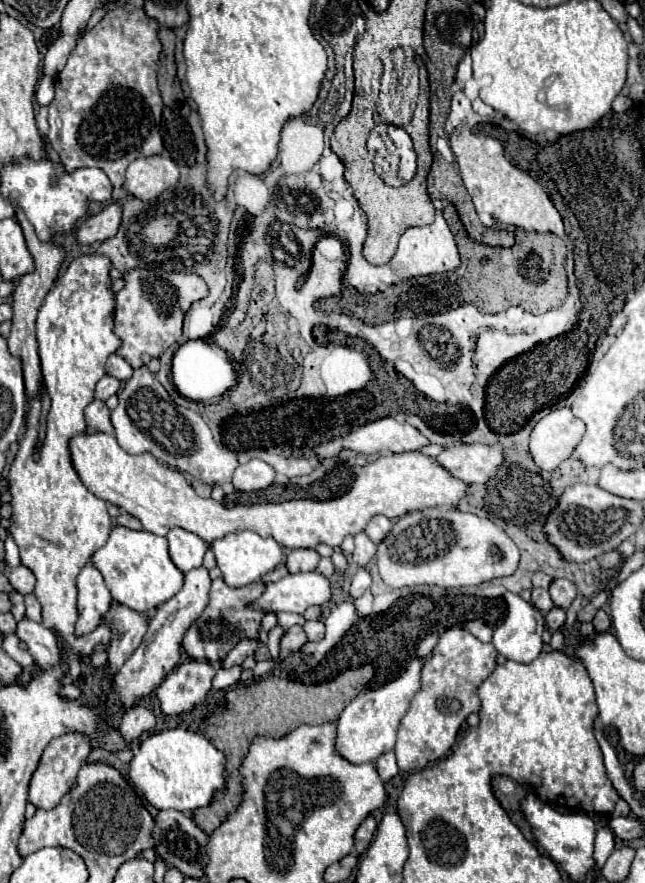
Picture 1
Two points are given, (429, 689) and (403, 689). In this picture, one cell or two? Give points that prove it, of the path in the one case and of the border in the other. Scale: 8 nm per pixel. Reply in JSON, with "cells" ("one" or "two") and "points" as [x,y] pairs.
{"cells":"two","points":[[393,751],[397,741],[400,721],[404,718],[414,695],[420,690],[423,660]]}

